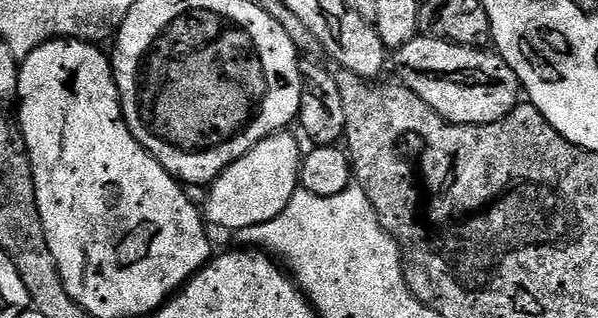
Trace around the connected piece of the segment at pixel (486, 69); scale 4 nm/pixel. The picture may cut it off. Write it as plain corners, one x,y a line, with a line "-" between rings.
420,36
409,40
409,44
394,51
393,66
399,69
399,74
403,77
400,78
402,85
409,87
417,96
421,96
421,100
425,100
425,104
429,104
433,112
437,112
447,122
453,124
462,126
493,124
509,116
509,112
513,112
513,108
521,102
519,77
499,53
487,48
458,46
456,42
449,42
446,38

